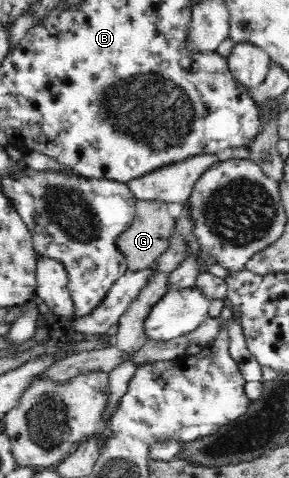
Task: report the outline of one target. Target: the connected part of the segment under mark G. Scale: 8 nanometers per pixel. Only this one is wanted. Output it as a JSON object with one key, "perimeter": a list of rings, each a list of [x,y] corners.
{"perimeter":[[[137,200],[133,222],[130,222],[130,225],[121,231],[121,234],[118,234],[116,238],[117,248],[125,257],[127,270],[138,271],[153,267],[157,258],[167,252],[177,220],[167,208],[169,208],[167,203],[162,201]]]}

